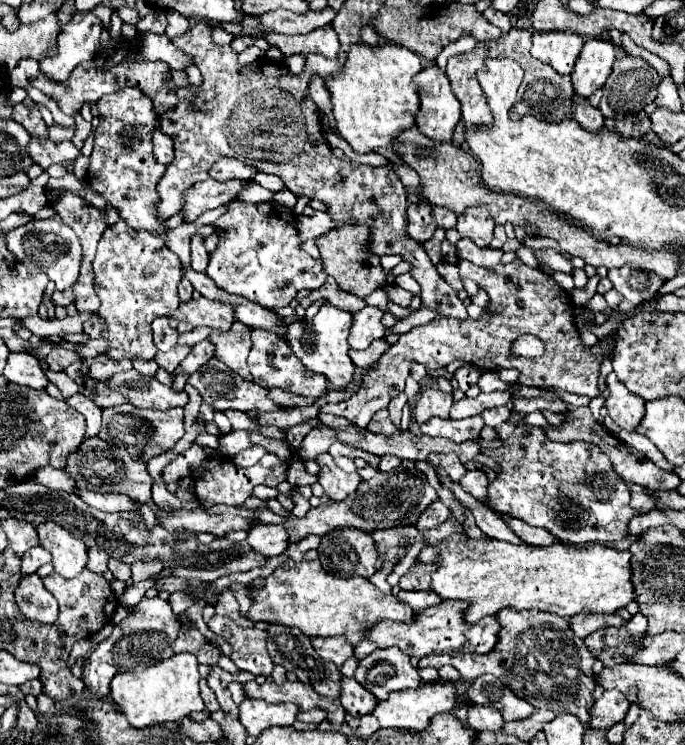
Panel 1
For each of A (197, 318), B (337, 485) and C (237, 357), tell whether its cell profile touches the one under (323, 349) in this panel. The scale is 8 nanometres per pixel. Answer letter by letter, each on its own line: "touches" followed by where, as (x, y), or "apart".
A: apart
B: apart
C: apart

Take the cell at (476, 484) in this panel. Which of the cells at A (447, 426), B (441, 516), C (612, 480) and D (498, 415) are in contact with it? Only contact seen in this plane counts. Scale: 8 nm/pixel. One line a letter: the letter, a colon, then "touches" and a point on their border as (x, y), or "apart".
A: apart
B: apart
C: touches (487, 492)
D: apart

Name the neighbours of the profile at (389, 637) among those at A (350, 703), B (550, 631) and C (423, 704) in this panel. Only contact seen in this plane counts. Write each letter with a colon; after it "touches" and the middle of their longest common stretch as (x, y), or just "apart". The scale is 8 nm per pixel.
A: apart
B: touches (473, 652)
C: apart

